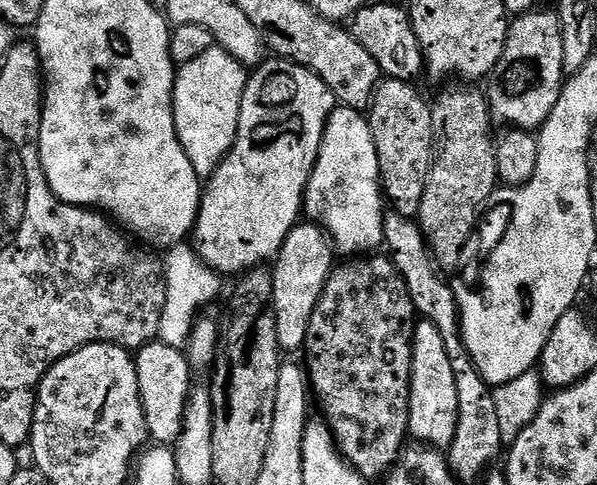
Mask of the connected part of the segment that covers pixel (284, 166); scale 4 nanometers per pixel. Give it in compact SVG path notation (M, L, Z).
M263 59L249 73L242 95L234 146L230 155L222 159L214 175L209 177L202 194L202 203L198 206L198 218L194 221L192 247L198 259L219 274L241 274L277 257L286 236L299 223L304 208L306 183L310 181L310 172L318 157L326 123L336 107L330 88L317 74L290 60L270 59L274 60Z

